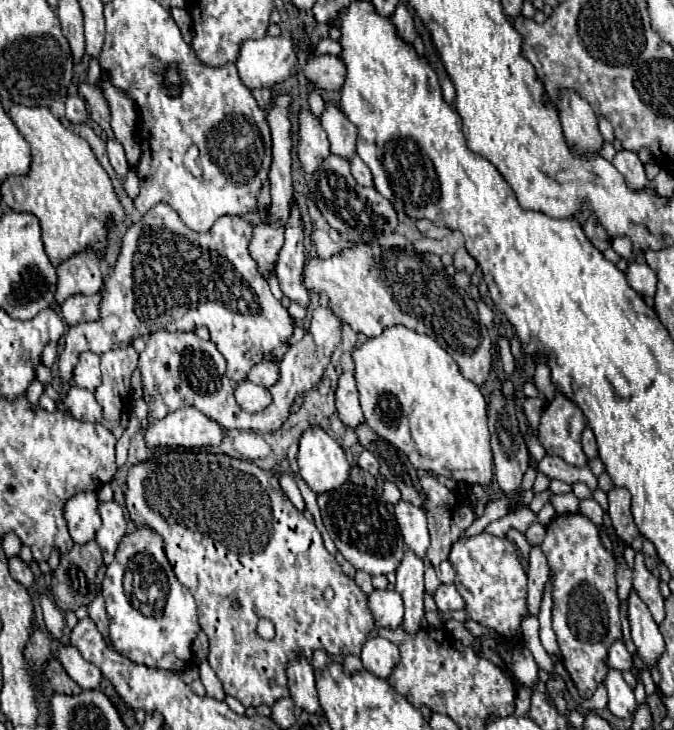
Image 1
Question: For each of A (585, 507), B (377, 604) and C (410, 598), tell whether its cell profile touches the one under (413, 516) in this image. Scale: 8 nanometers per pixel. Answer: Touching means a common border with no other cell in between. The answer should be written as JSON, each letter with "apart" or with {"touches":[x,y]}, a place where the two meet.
{"A":"apart","B":"apart","C":{"touches":[414,553]}}

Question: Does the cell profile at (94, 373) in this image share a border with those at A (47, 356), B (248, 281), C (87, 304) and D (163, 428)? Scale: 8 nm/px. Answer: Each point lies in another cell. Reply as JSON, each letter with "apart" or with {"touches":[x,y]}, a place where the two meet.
{"A":"apart","B":{"touches":[77,361]},"C":"apart","D":"apart"}

